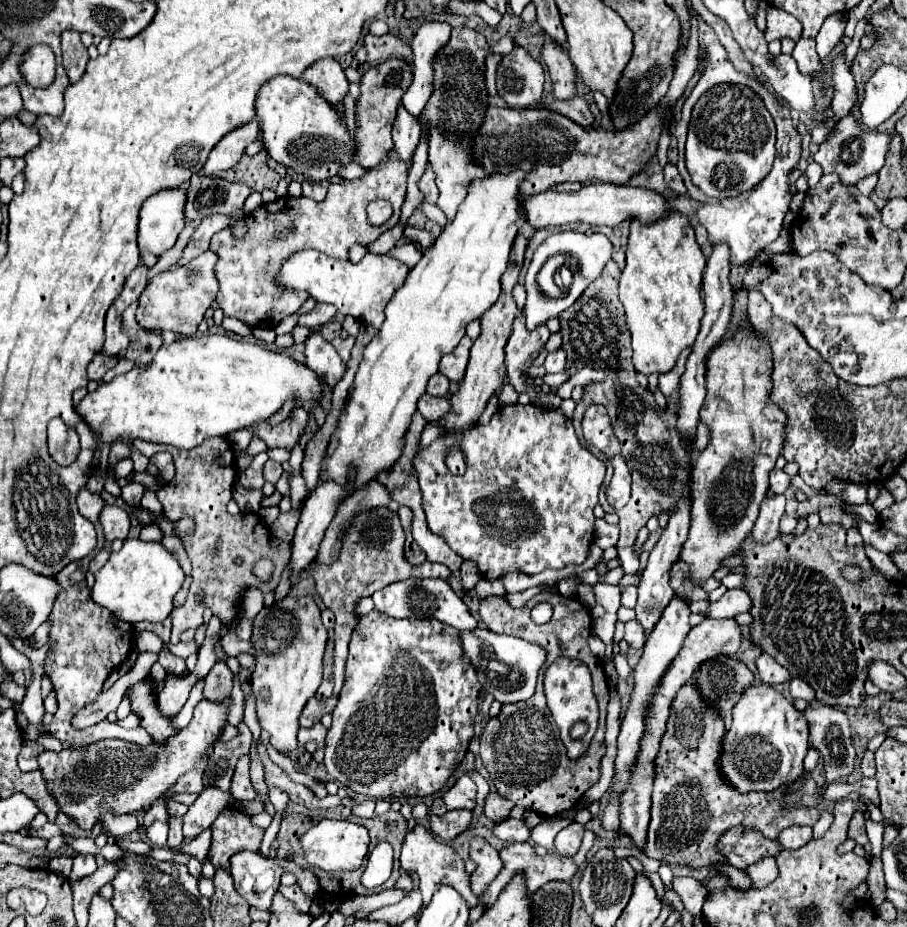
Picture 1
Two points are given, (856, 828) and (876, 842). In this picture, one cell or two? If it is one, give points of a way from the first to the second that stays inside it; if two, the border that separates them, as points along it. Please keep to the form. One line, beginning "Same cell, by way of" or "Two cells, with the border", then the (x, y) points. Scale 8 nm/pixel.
Two cells, with the border (866, 820), (865, 826), (869, 843)

